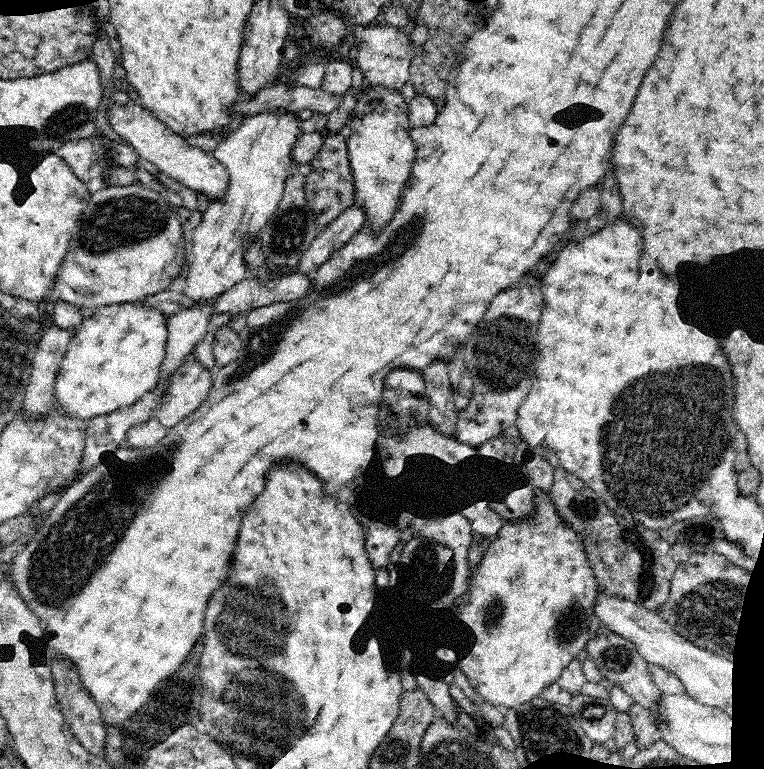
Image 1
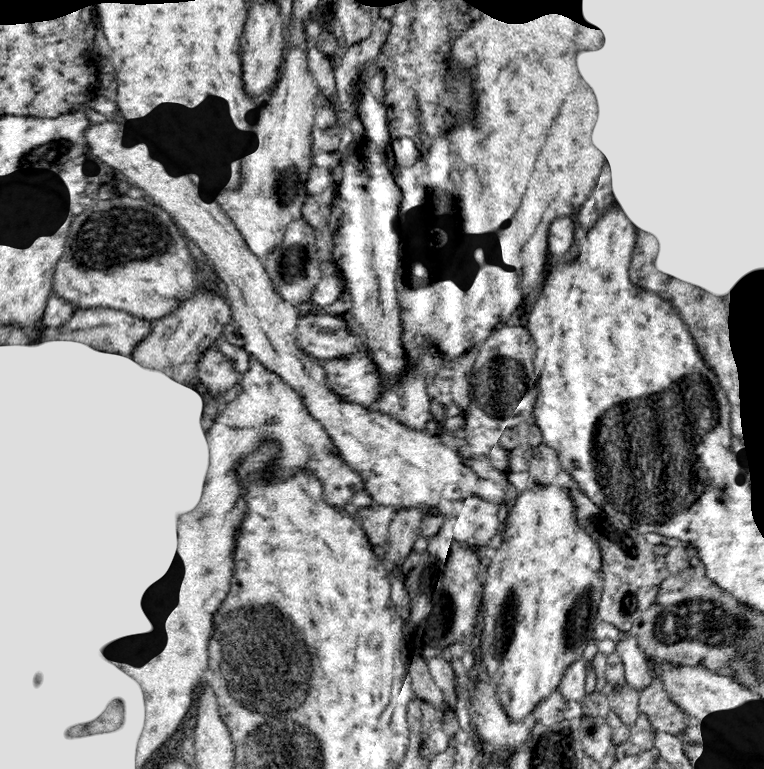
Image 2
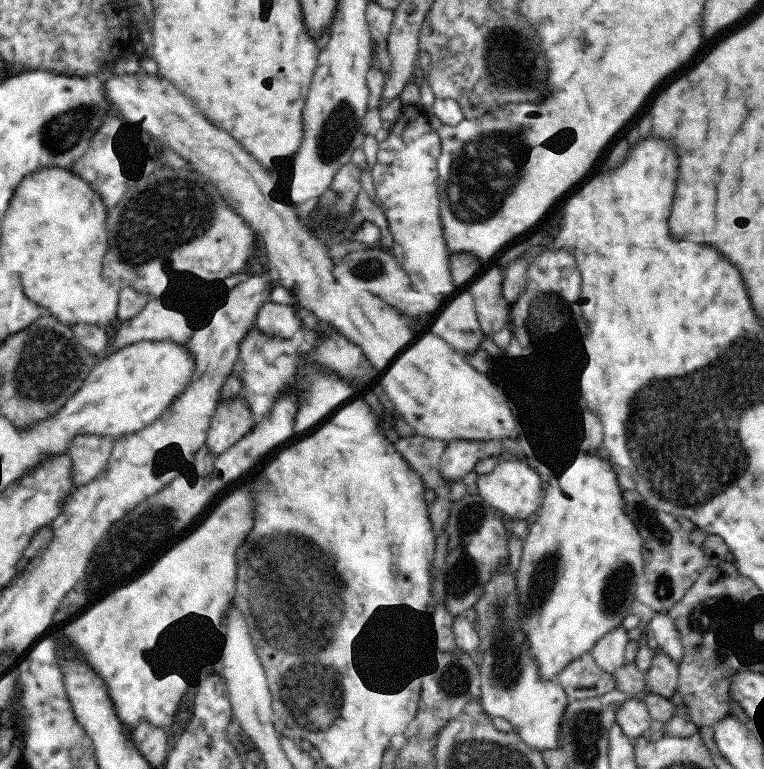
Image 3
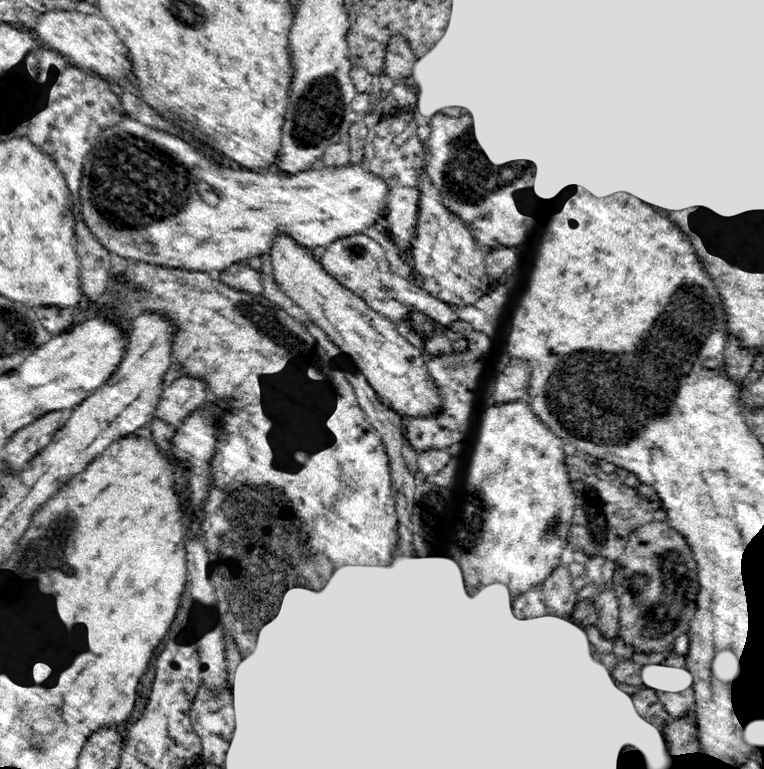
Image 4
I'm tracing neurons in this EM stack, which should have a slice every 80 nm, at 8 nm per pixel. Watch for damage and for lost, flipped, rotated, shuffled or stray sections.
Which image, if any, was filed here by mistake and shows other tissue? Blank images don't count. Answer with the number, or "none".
none

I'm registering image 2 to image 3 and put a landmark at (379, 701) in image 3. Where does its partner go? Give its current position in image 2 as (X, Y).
(354, 763)

